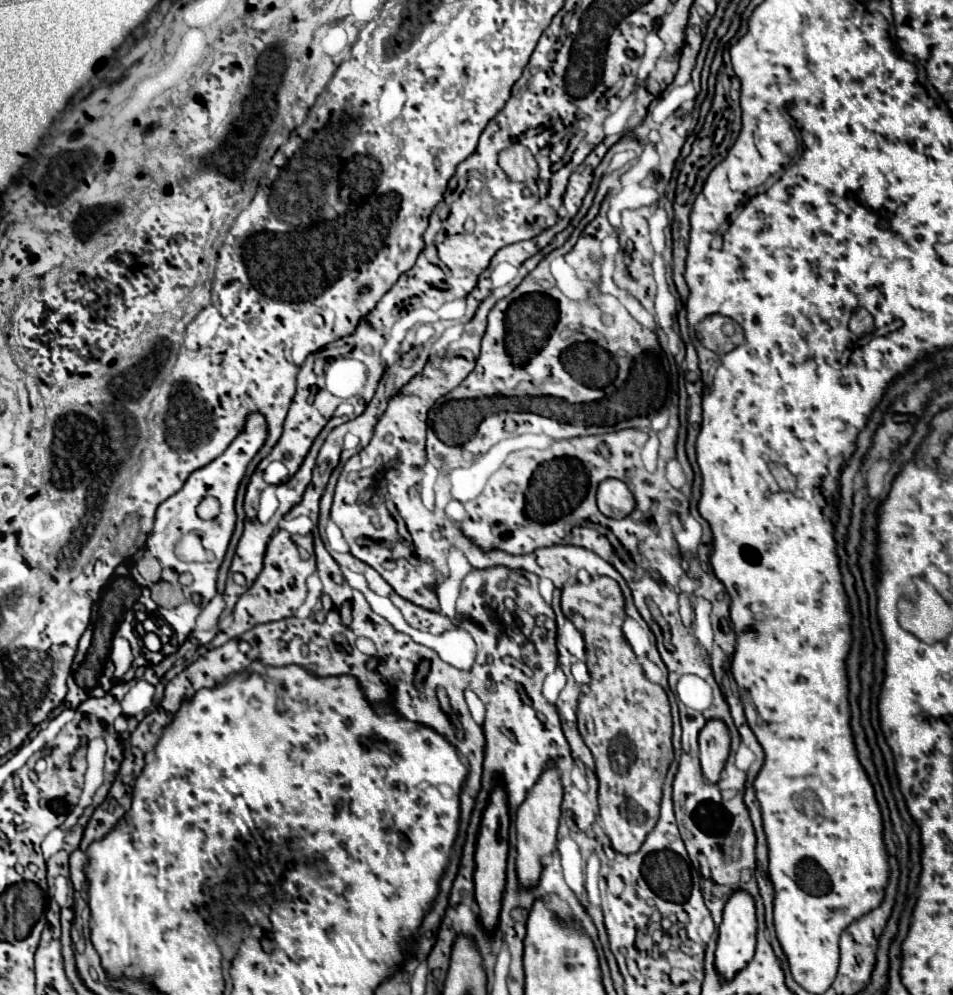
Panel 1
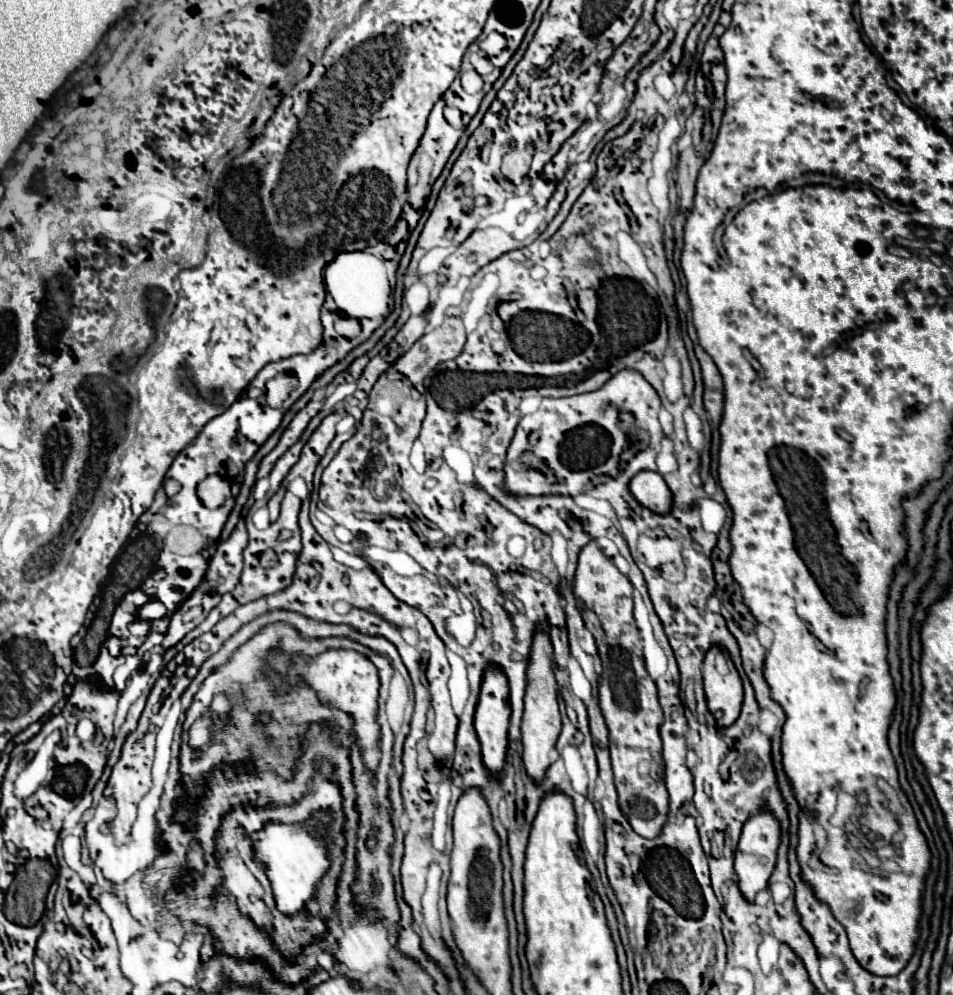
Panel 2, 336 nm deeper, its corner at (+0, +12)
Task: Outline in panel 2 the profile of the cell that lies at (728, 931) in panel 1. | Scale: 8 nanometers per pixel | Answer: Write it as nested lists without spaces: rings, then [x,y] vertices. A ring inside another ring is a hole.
[[[759,812],[757,816],[751,816],[741,832],[741,840],[735,852],[735,874],[739,880],[739,892],[747,902],[755,902],[757,892],[767,890],[769,876],[775,868],[775,858],[777,858],[777,848],[781,842],[781,830],[777,820],[769,816],[769,812]]]

